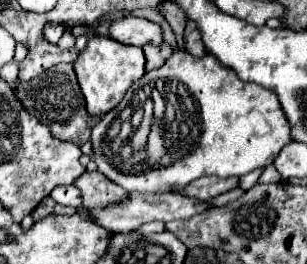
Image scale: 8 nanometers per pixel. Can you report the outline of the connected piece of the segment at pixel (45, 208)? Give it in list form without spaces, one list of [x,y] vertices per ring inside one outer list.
[[[45,198],[35,210],[33,210],[33,220],[35,222],[39,222],[39,220],[43,220],[43,216],[49,216],[49,214],[61,214],[61,216],[71,216],[71,214],[75,214],[77,210],[75,208],[69,208],[69,206],[61,206],[61,204],[57,204],[57,202],[53,202],[51,198]]]

